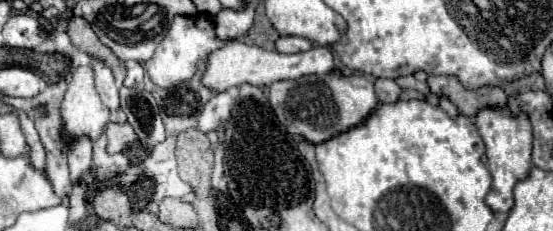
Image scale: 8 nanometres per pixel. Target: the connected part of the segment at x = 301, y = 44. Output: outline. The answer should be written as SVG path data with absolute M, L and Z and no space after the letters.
M279 37L275 47L279 53L301 53L301 51L313 49L315 43L309 39L303 39L303 37Z

